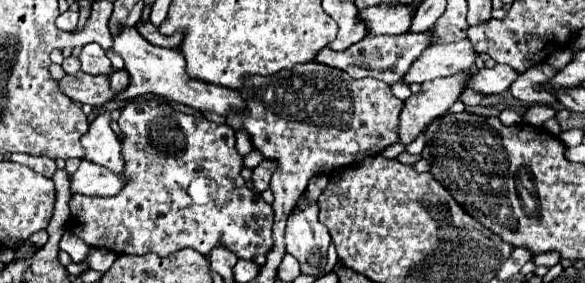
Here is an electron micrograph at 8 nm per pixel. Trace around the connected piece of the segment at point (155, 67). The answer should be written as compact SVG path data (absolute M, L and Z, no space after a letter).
M135 28L123 30L117 38L113 38L113 52L117 52L127 66L127 72L131 76L129 88L118 94L113 101L120 102L123 98L135 98L141 94L159 94L163 98L169 98L173 102L185 104L195 110L211 110L221 116L225 116L231 110L245 110L245 102L237 90L225 88L225 86L213 86L207 82L201 82L197 78L191 78L185 70L185 58L179 50L165 50L159 46L149 46L145 38L137 36Z

